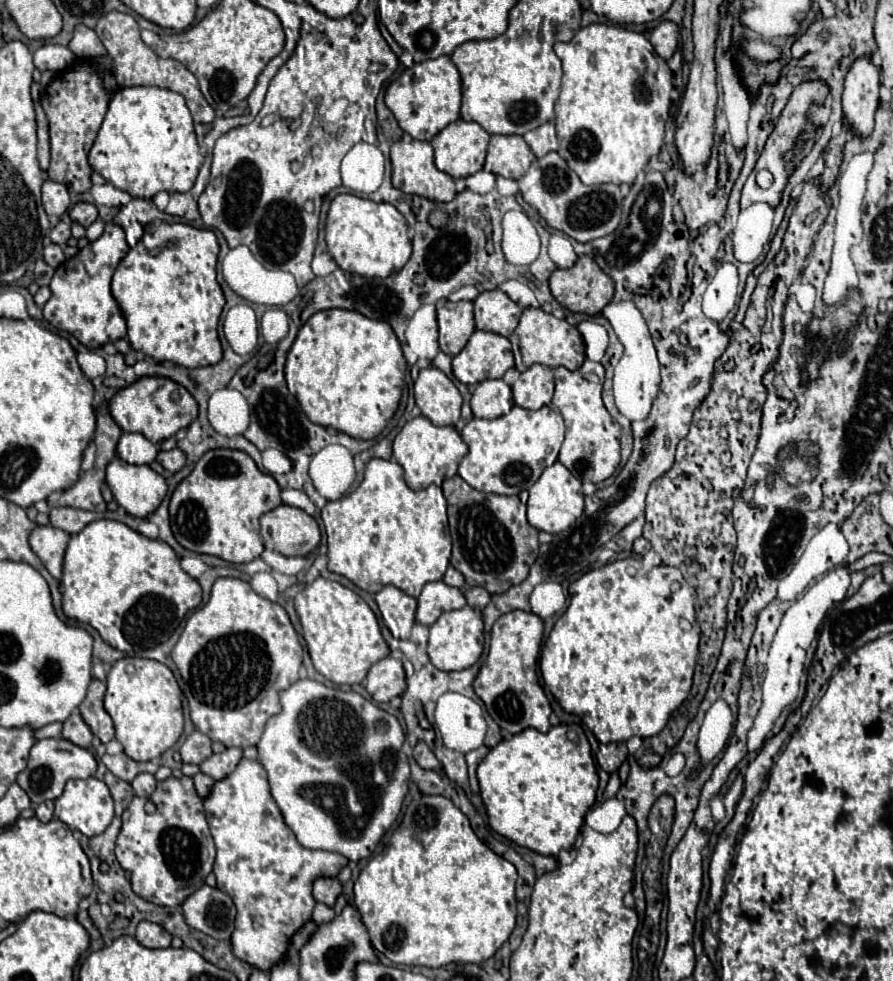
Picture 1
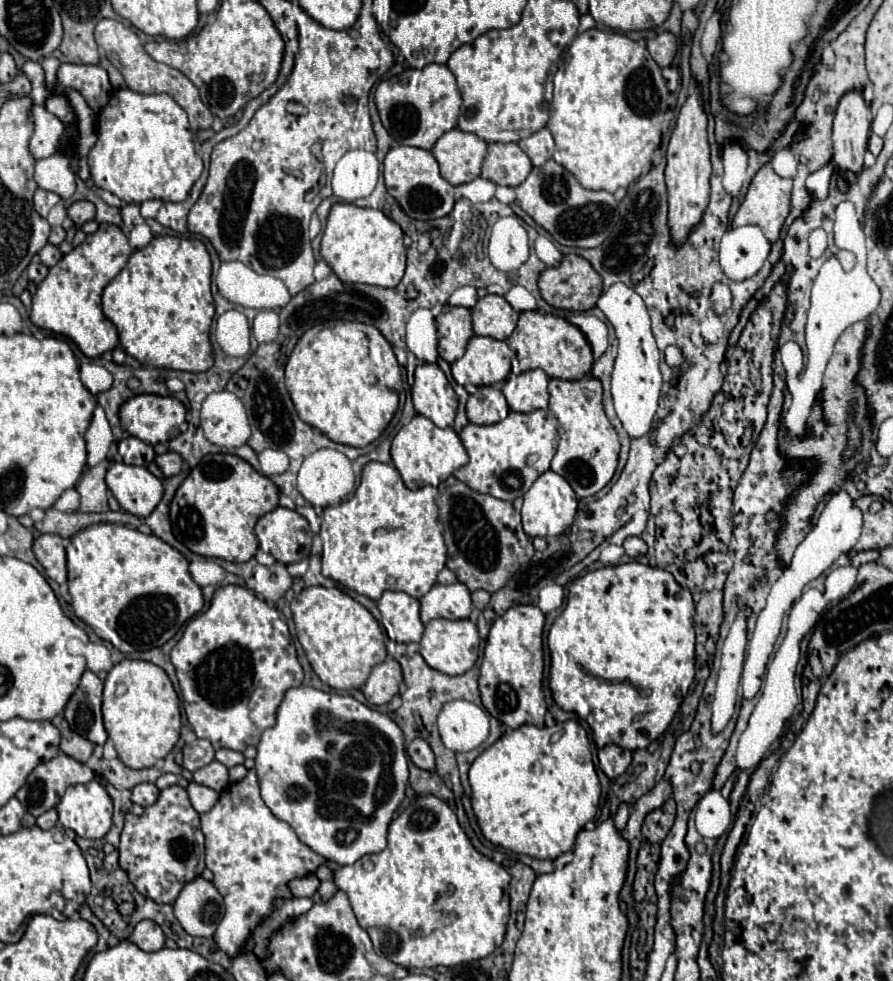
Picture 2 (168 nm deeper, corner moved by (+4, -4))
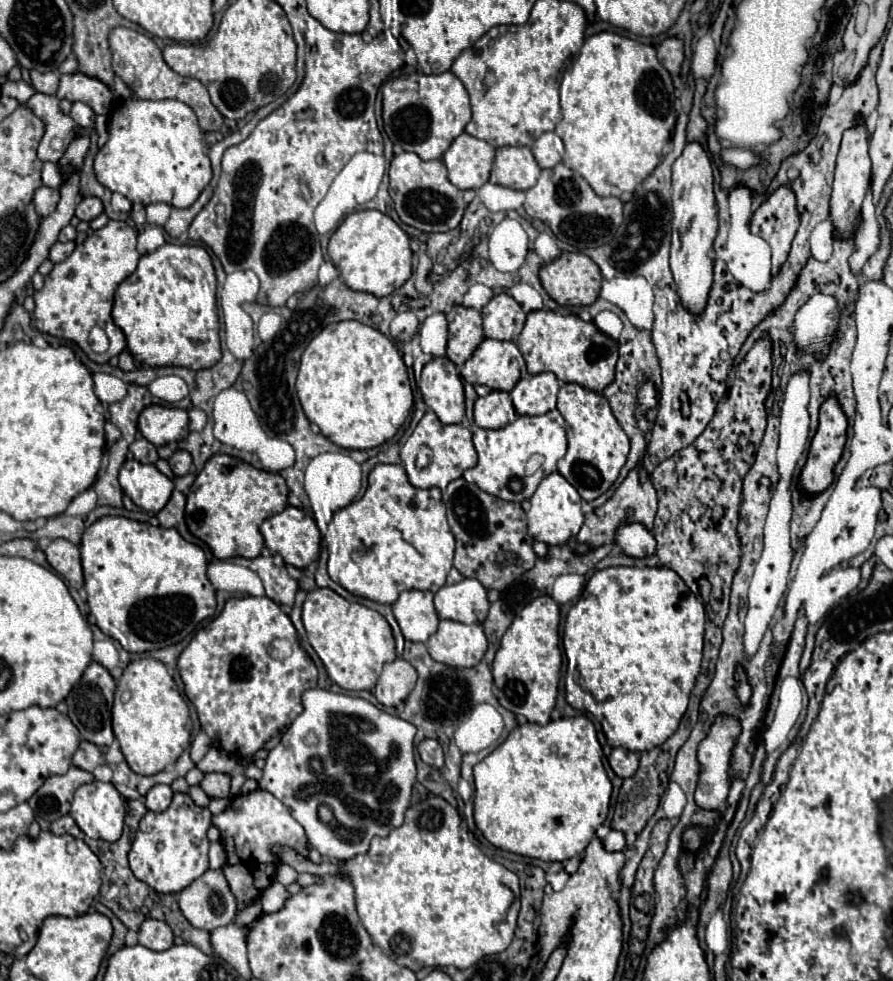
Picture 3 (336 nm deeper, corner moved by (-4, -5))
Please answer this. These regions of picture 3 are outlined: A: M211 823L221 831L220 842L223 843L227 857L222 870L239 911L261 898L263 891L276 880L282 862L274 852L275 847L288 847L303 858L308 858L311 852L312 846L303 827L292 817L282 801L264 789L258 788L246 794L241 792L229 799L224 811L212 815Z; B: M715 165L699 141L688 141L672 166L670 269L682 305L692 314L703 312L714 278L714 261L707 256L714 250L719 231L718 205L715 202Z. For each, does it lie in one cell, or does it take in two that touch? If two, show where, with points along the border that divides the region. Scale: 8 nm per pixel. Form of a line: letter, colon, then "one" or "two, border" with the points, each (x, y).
A: one
B: one

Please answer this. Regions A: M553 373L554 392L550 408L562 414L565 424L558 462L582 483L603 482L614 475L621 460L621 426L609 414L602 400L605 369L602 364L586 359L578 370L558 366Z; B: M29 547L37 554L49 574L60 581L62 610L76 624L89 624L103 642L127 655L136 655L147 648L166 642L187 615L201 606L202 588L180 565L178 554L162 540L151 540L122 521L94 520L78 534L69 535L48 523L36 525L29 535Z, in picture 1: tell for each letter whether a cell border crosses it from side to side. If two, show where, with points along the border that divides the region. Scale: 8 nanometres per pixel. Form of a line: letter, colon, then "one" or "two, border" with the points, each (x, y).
A: one
B: two, border (71, 535), (66, 543), (63, 554), (60, 580)

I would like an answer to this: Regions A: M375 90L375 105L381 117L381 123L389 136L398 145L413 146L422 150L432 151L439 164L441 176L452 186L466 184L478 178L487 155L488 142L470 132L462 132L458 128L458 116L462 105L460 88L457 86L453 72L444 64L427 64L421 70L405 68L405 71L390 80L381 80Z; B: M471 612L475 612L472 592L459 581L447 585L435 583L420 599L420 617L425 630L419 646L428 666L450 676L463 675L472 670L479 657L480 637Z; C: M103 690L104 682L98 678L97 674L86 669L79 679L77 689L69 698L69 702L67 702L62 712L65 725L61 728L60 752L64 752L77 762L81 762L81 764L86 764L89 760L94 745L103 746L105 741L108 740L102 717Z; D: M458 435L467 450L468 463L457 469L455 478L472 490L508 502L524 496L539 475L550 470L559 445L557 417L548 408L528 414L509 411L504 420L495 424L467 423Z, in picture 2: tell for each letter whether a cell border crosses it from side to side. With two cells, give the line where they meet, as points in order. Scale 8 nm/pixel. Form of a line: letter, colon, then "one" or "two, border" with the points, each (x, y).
A: two, border (457, 127), (449, 129), (432, 146), (432, 150)
B: two, border (472, 618), (448, 619), (441, 617), (431, 619), (425, 625)
C: two, border (64, 725), (86, 737), (94, 744)
D: one

